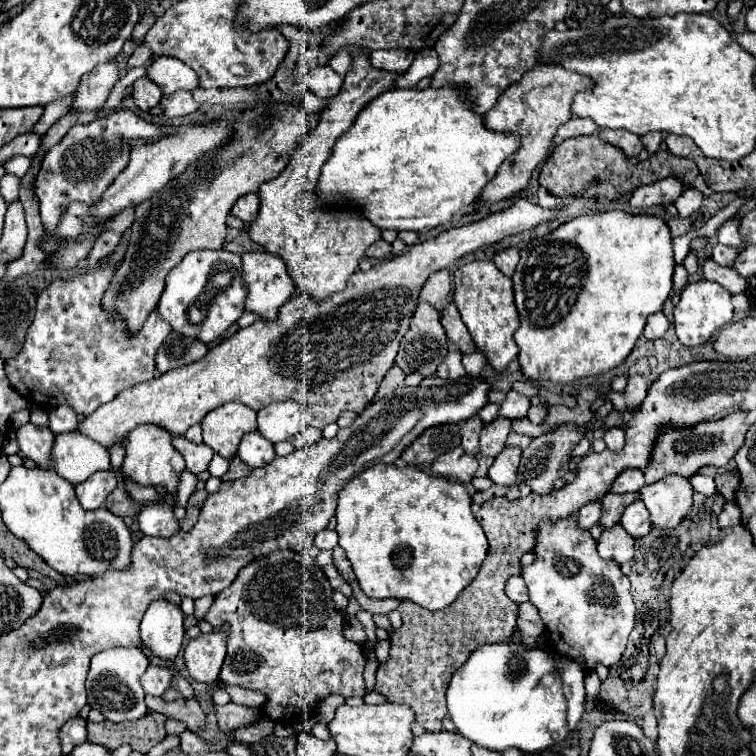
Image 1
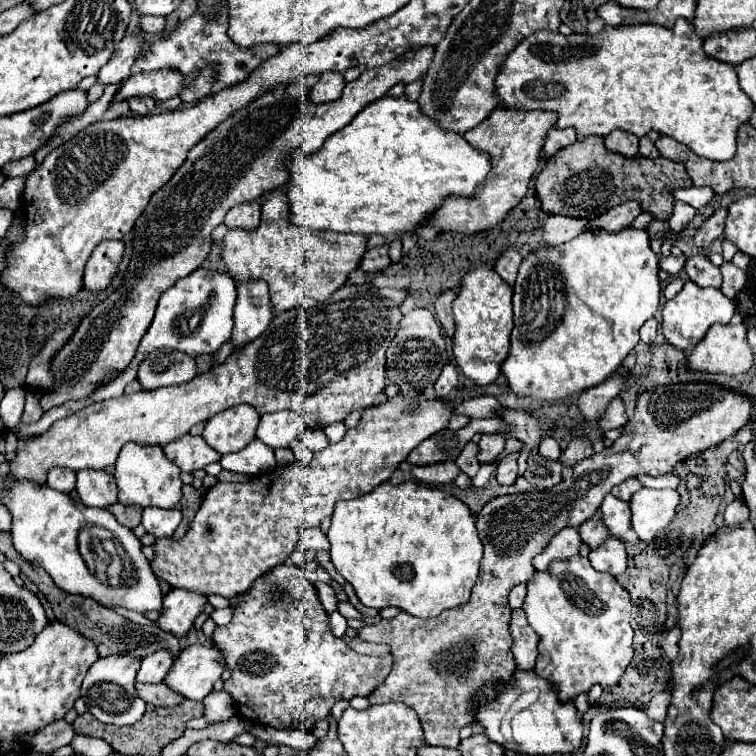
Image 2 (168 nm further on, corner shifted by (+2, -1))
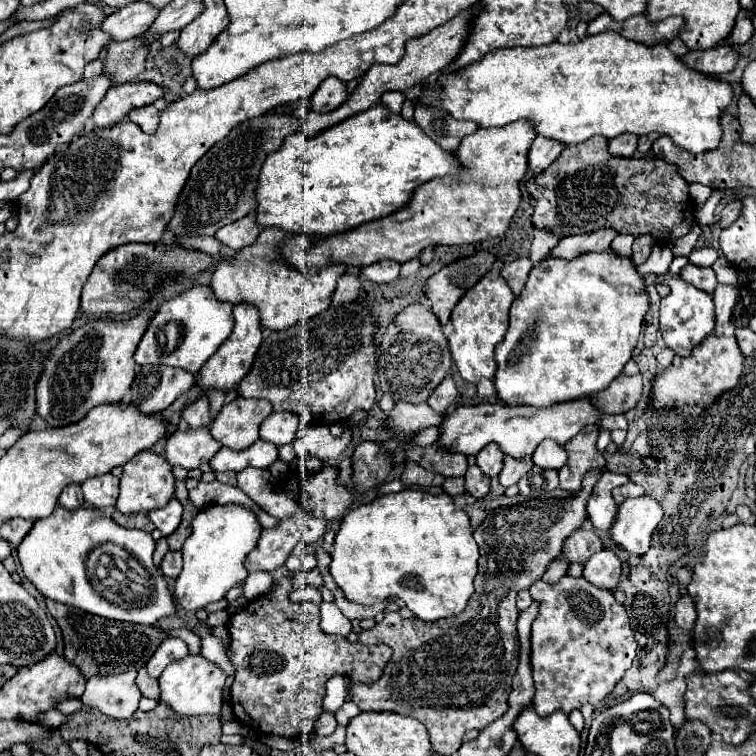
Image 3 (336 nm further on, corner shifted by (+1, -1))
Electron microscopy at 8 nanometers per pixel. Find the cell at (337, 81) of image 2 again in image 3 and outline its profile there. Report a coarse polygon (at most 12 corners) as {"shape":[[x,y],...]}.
{"shape":[[329,77],[311,97],[313,111],[327,113],[347,101],[345,83]]}

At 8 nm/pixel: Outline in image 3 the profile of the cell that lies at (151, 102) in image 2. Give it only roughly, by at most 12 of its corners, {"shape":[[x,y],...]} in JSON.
{"shape":[[153,105],[133,109],[129,119],[145,133],[159,125],[159,111]]}

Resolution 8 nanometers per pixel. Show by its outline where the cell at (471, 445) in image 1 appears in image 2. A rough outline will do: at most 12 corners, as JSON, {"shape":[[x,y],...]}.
{"shape":[[474,441],[462,449],[456,465],[462,473],[474,477],[480,463],[478,445]]}

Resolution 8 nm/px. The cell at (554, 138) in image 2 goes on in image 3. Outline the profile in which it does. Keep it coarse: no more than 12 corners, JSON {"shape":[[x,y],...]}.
{"shape":[[535,137],[527,153],[529,171],[545,171],[563,145]]}

